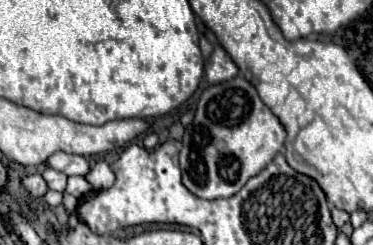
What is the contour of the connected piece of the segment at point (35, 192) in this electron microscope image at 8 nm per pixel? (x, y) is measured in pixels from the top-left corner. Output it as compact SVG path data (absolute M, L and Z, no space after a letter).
M28 174L22 182L24 182L26 190L28 190L32 196L36 196L36 198L42 198L42 196L48 192L46 180L44 180L40 174Z

